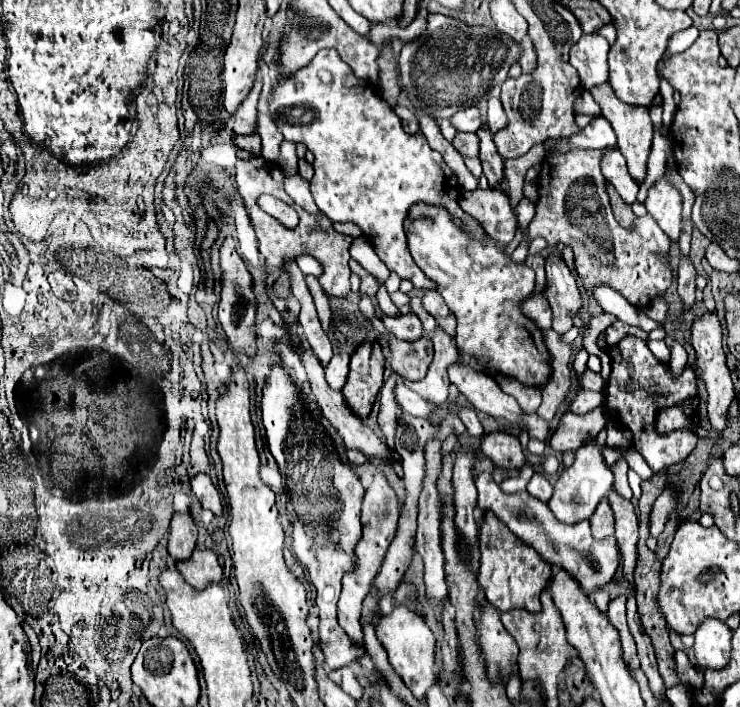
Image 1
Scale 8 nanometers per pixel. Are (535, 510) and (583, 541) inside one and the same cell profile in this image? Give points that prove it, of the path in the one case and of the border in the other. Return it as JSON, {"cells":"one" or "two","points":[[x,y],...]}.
{"cells":"one","points":[[581,546]]}

